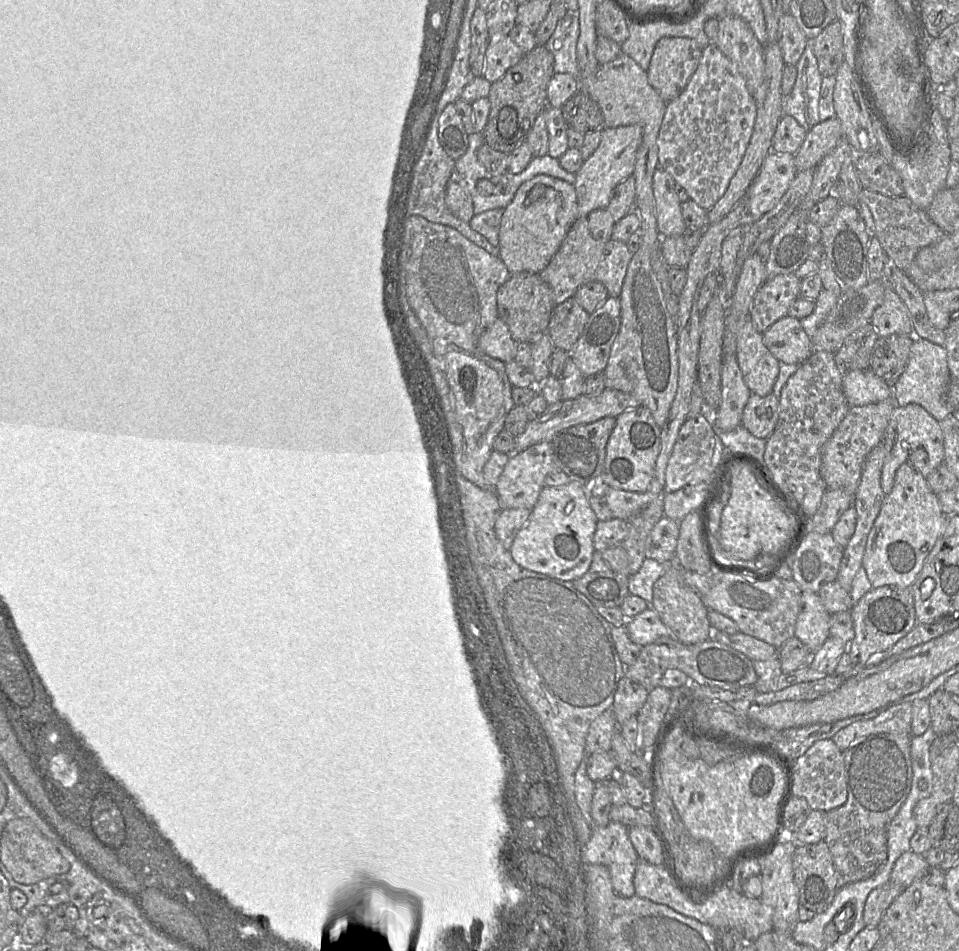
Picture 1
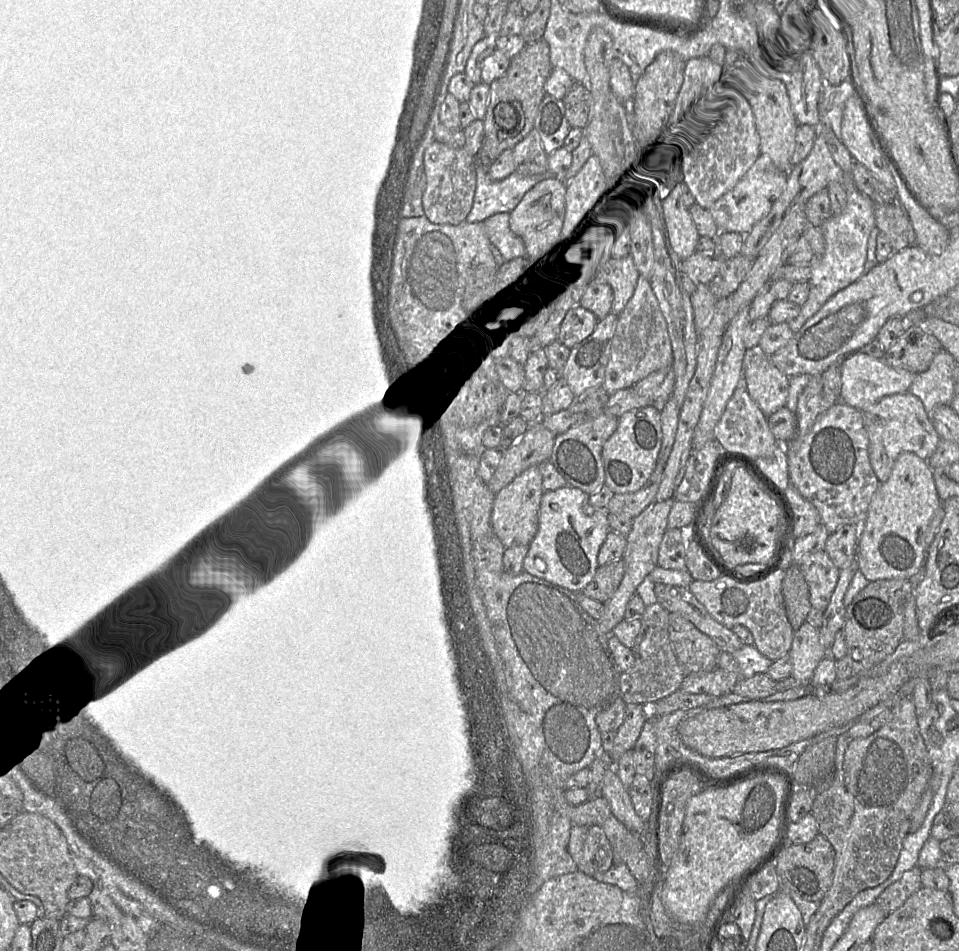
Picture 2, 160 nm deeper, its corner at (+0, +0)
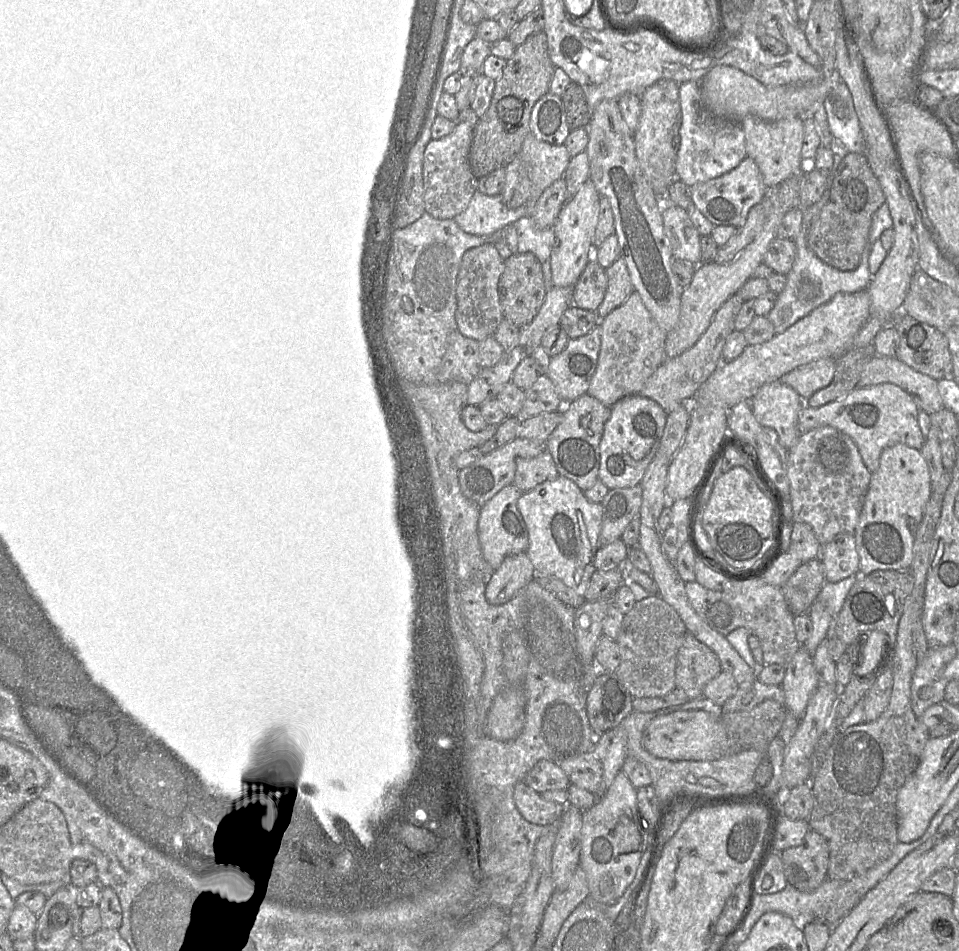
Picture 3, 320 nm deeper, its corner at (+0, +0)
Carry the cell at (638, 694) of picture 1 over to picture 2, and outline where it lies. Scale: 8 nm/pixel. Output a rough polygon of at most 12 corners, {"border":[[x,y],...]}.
{"border":[[628,703],[609,765],[633,750],[646,722],[645,706]]}

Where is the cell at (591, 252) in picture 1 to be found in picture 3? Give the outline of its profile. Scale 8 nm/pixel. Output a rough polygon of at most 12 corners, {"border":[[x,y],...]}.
{"border":[[626,262],[605,268],[607,290],[597,310],[606,317],[634,291]]}

